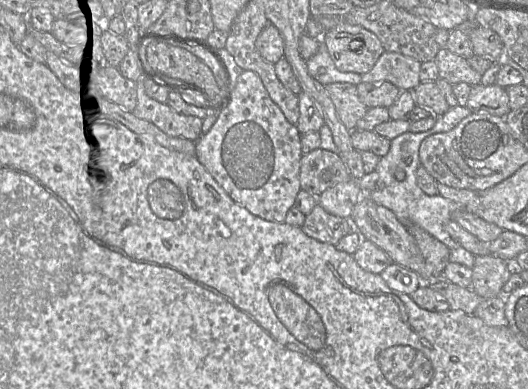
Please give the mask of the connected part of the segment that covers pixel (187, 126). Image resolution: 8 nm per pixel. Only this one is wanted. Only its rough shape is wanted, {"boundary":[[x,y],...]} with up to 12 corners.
{"boundary":[[136,82],[132,112],[172,137],[196,141],[203,120],[150,98]]}

